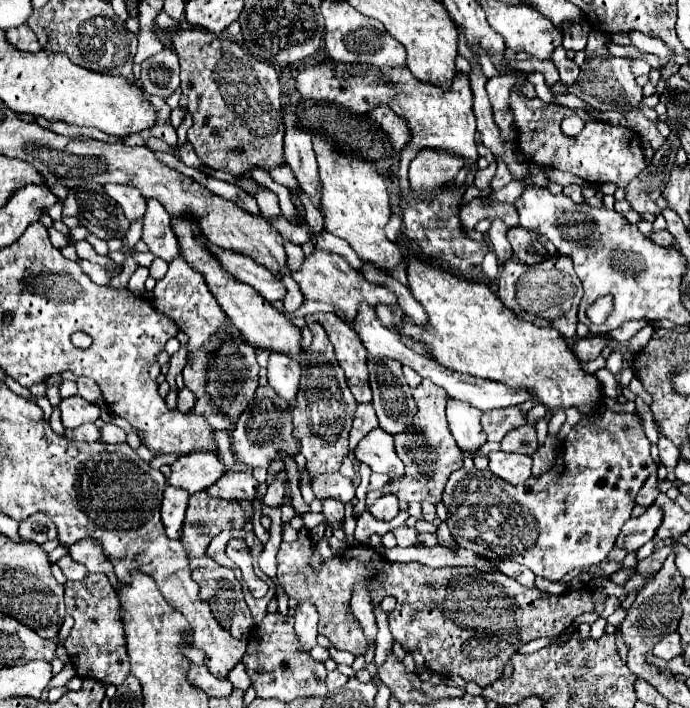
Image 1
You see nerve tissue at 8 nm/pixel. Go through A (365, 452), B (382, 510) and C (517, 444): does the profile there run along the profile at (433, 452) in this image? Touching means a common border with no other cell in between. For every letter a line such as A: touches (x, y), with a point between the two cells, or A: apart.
A: touches (398, 458)
B: touches (385, 495)
C: apart

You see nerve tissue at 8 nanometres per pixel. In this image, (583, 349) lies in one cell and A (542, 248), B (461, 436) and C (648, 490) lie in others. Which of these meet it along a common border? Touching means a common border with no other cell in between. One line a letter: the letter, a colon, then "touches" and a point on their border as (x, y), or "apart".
A: apart
B: apart
C: apart

